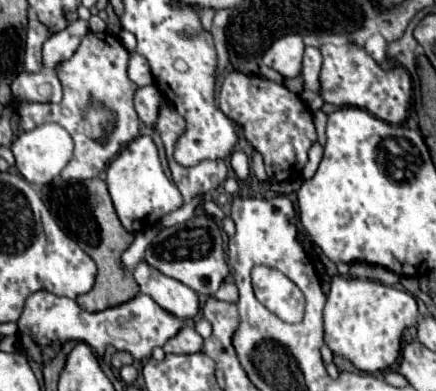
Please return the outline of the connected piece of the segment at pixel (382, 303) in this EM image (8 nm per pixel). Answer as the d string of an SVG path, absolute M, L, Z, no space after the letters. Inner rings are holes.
M335 275L325 305L325 343L333 353L347 357L357 369L379 373L397 363L403 333L415 325L417 319L419 309L411 293L393 289L379 281Z

